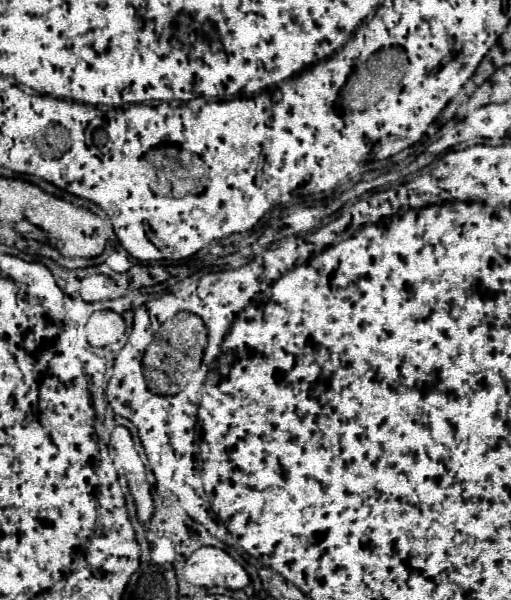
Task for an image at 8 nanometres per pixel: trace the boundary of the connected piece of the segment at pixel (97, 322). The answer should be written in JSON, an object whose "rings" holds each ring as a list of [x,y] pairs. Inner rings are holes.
{"rings":[[[94,312],[90,320],[86,322],[86,334],[88,342],[92,346],[108,346],[118,342],[124,336],[124,320],[116,312]]]}

